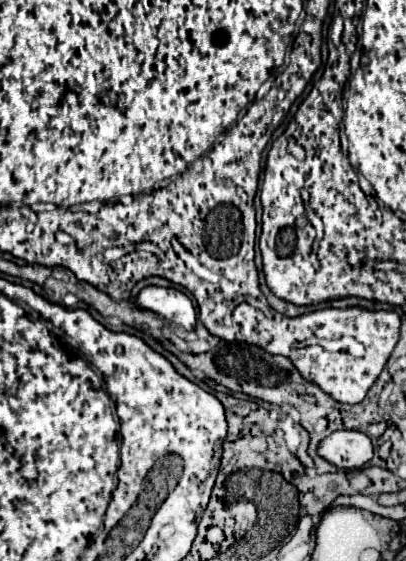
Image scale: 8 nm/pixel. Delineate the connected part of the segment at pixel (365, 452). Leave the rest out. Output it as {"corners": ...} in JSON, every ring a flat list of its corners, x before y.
{"corners":[[335,431,319,443,317,455,339,469,353,471,371,461,373,443,361,431]]}

